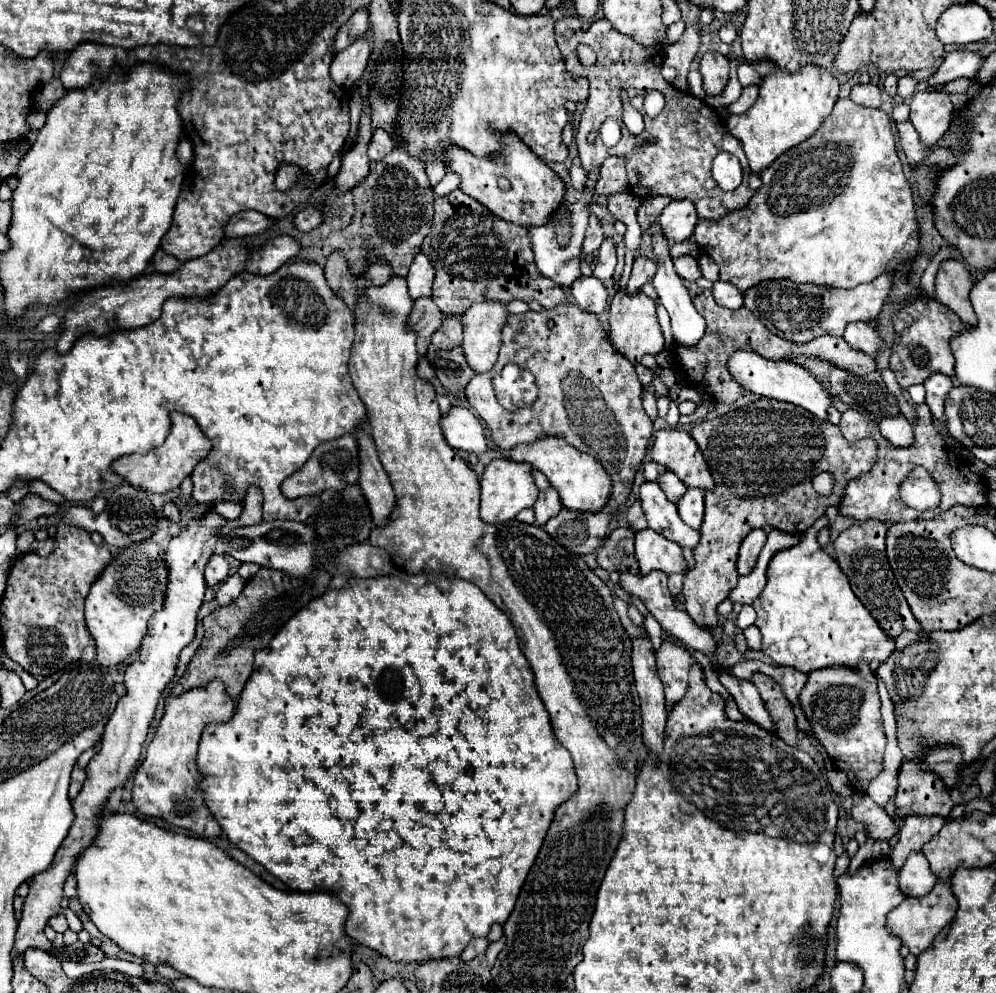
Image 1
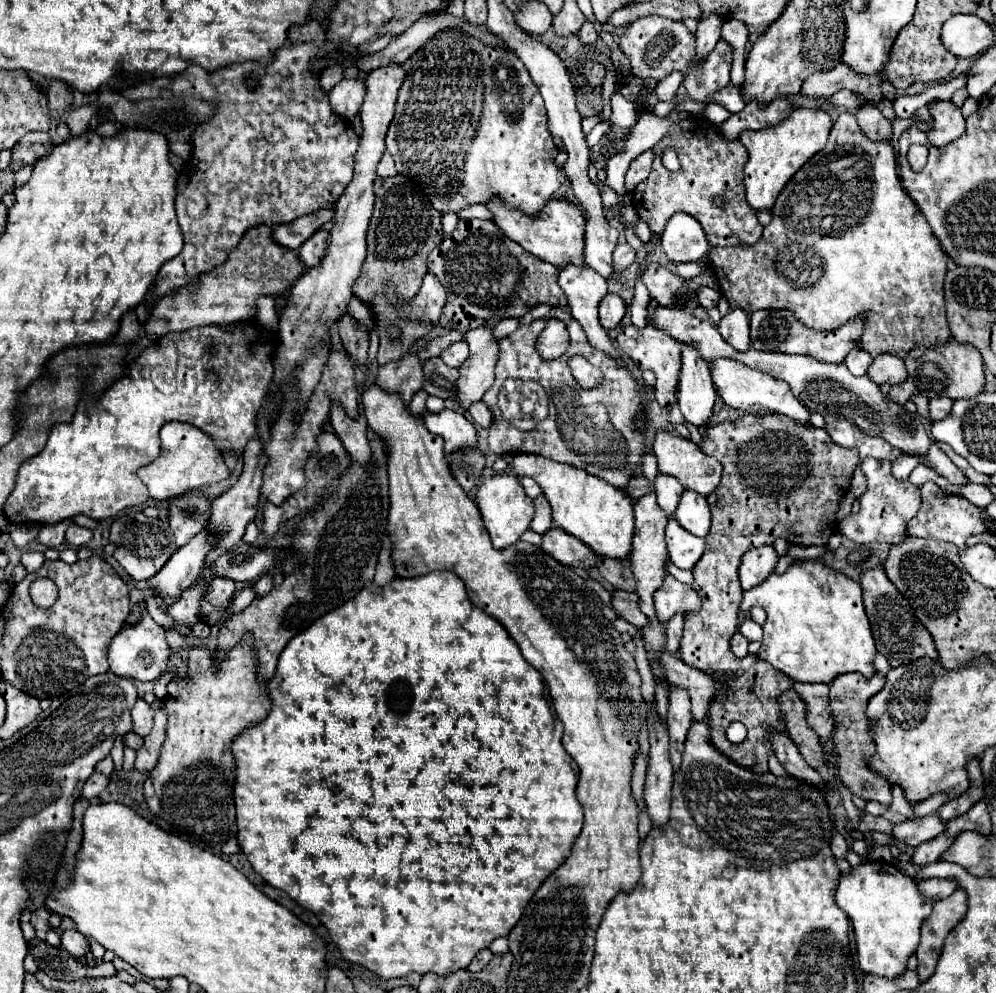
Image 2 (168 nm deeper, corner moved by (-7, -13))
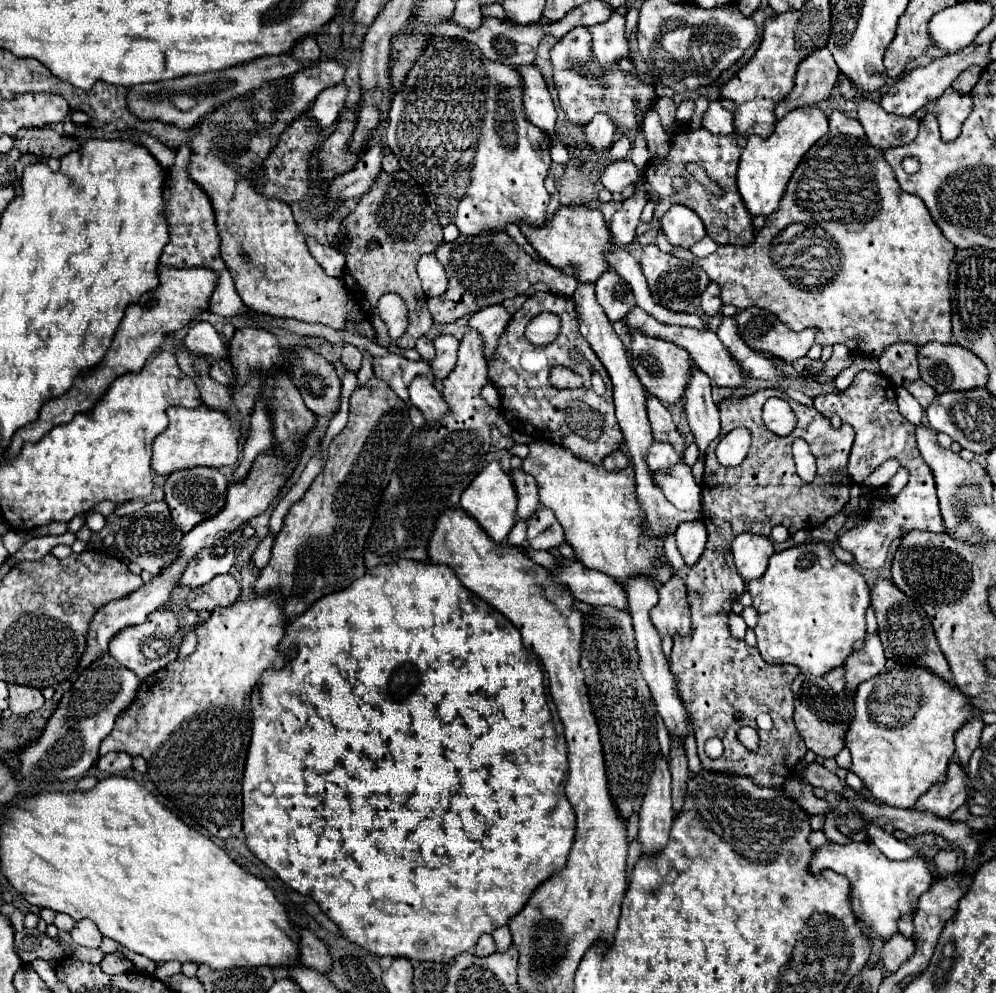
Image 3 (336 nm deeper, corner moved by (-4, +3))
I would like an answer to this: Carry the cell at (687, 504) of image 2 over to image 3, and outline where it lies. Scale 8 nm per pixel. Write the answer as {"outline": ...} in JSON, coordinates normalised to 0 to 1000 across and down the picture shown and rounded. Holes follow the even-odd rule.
{"outline":[[[681,465],[677,471],[673,471],[673,477],[659,475],[657,485],[681,514],[705,516],[705,491],[699,487],[693,469],[687,465]]]}

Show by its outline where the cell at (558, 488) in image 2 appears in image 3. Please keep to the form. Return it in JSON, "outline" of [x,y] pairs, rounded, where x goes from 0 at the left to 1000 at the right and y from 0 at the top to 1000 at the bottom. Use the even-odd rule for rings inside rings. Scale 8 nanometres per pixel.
{"outline":[[[544,443],[532,445],[530,451],[532,451],[532,455],[526,461],[524,473],[538,481],[542,506],[558,518],[560,526],[564,528],[564,532],[568,536],[570,548],[576,550],[580,564],[586,570],[602,574],[602,576],[618,582],[624,588],[631,588],[631,582],[637,578],[655,580],[661,584],[661,588],[669,586],[677,578],[675,570],[667,562],[665,546],[651,544],[651,540],[645,536],[645,516],[639,506],[639,495],[637,495],[639,487],[637,487],[637,471],[635,469],[631,469],[629,473],[610,475],[606,469],[596,469],[592,465],[586,465],[586,463],[574,459],[570,453],[566,453],[558,447],[552,447],[552,445],[544,445]]]}

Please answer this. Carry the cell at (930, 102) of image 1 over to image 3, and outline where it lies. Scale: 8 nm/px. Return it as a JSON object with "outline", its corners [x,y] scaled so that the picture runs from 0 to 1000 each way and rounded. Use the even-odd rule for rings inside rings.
{"outline":[[[952,89],[946,97],[932,101],[932,105],[928,109],[930,109],[930,113],[940,117],[940,121],[944,125],[946,141],[954,143],[964,135],[968,121],[976,113],[976,99],[974,99],[974,95],[966,95],[966,93]]]}

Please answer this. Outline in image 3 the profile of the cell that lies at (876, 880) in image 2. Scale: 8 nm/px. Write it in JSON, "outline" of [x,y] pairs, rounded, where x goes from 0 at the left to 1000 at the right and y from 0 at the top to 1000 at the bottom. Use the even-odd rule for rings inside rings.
{"outline":[[[873,846],[869,848],[855,848],[849,852],[843,850],[829,850],[819,856],[813,876],[821,880],[823,876],[837,876],[845,880],[853,888],[853,910],[855,918],[867,933],[876,939],[876,943],[884,947],[894,947],[902,941],[902,926],[908,920],[918,920],[922,914],[922,904],[934,894],[936,880],[932,870],[926,864],[916,866],[894,866],[890,864]]]}

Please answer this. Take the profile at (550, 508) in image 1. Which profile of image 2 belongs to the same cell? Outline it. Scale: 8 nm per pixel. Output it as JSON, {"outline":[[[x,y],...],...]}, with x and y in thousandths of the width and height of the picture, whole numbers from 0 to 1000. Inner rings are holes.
{"outline":[[[539,499],[535,504],[535,508],[537,508],[537,518],[535,518],[535,524],[533,524],[533,534],[539,536],[539,538],[545,538],[555,530],[553,528],[553,512],[551,512],[547,499]]]}

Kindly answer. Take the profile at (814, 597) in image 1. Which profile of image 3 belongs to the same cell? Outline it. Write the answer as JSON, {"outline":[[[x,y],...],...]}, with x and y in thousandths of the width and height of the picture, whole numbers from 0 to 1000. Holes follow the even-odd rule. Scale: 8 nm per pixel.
{"outline":[[[827,546],[803,548],[779,556],[765,582],[751,586],[751,596],[757,604],[755,610],[763,618],[761,630],[757,632],[761,655],[773,669],[797,669],[803,677],[825,681],[835,673],[845,671],[853,657],[857,657],[857,649],[865,647],[869,640],[869,612],[873,610],[871,588],[857,570],[843,566]]]}

